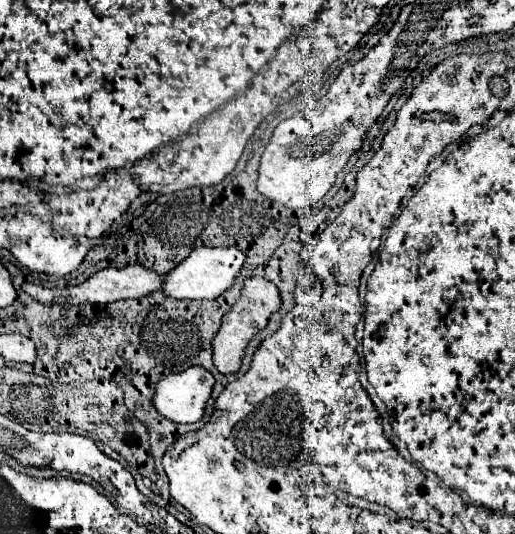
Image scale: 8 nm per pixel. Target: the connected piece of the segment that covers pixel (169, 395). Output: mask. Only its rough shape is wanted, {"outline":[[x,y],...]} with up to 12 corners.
{"outline":[[203,367],[169,373],[153,407],[169,421],[203,415],[213,375]]}

